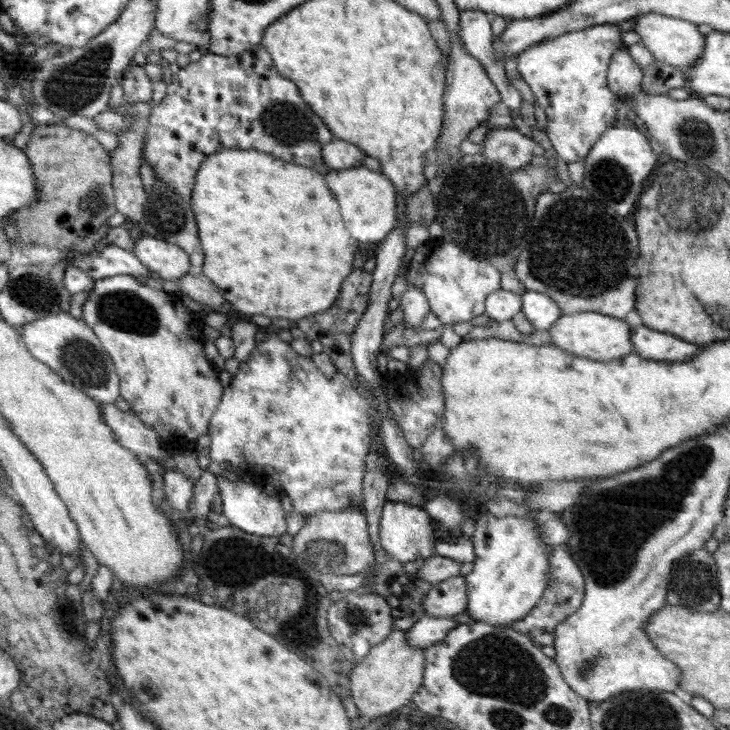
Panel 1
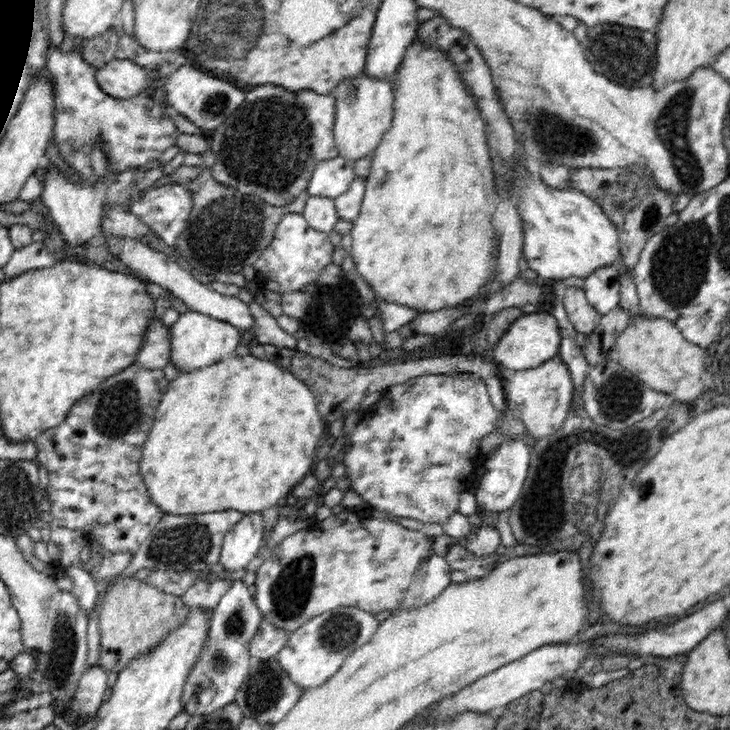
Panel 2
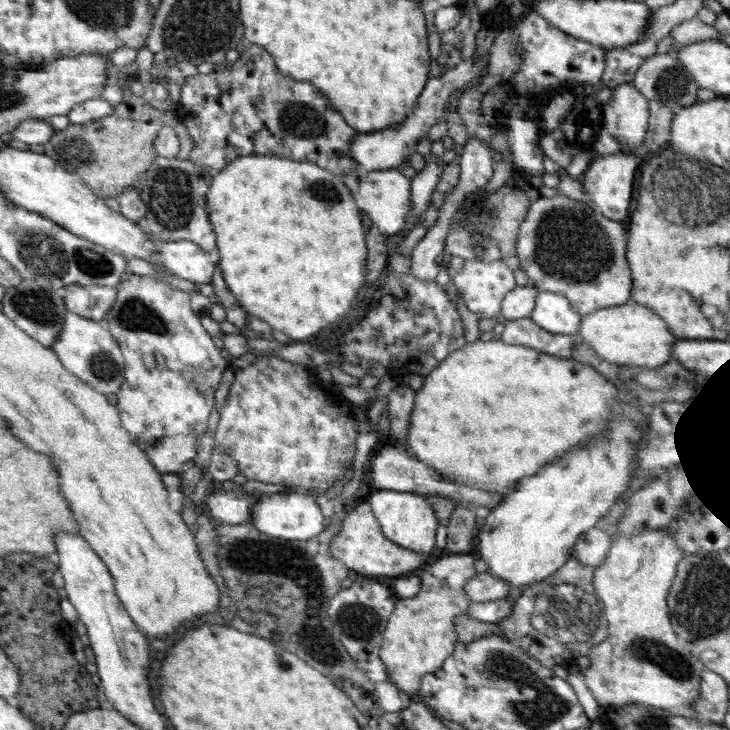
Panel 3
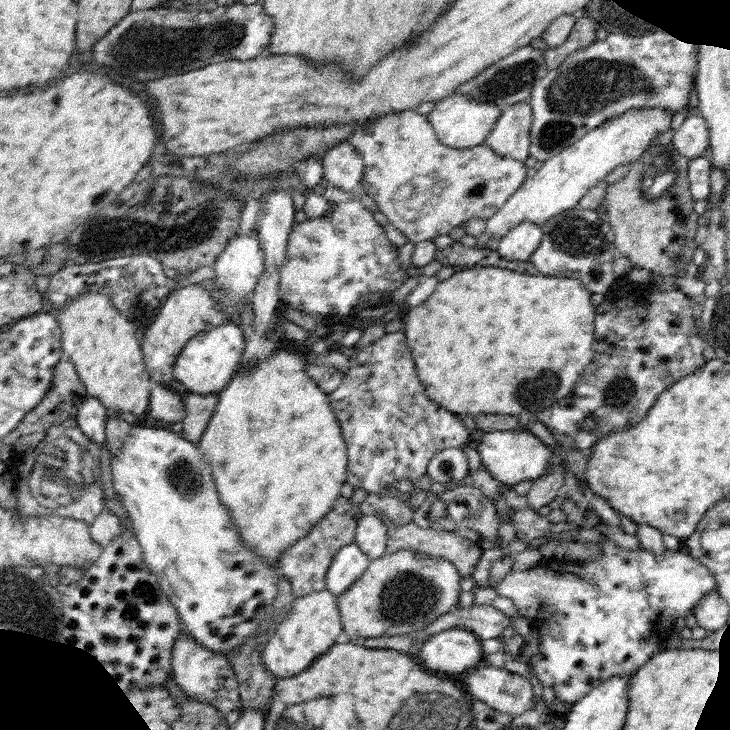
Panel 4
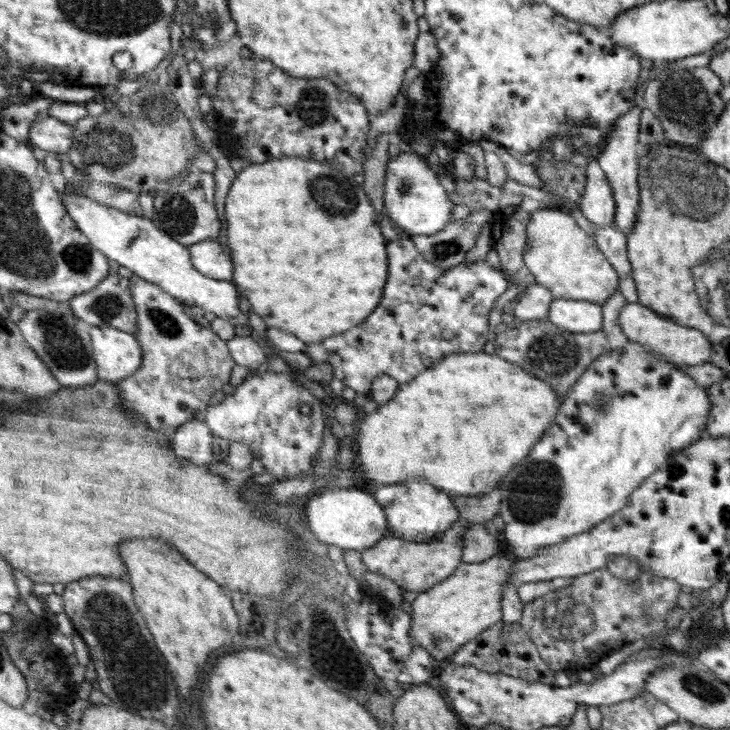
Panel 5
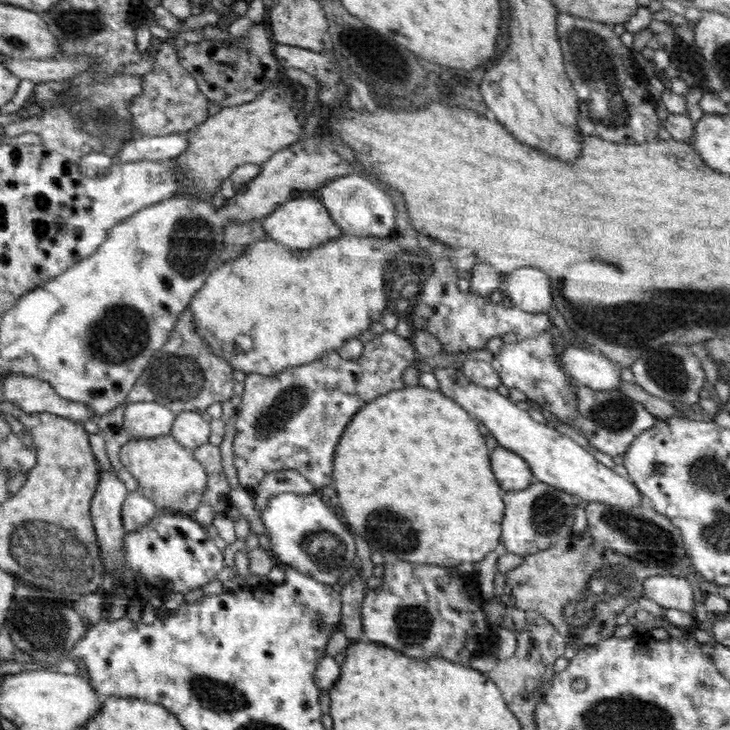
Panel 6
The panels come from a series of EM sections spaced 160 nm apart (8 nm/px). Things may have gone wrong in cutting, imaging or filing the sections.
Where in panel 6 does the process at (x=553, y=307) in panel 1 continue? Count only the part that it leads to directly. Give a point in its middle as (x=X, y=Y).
(x=145, y=419)

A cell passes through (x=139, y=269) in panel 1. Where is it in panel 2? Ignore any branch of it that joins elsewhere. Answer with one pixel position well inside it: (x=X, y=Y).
(x=214, y=681)

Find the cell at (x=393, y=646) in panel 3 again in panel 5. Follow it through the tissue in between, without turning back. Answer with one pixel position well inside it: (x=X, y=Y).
(x=445, y=618)

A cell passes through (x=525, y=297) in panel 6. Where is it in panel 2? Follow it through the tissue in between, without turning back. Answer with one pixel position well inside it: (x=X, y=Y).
(x=432, y=575)

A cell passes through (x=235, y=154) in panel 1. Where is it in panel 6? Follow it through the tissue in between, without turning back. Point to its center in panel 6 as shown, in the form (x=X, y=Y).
(x=411, y=471)

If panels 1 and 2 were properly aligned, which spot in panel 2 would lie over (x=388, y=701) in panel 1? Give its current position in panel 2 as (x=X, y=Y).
(x=702, y=376)

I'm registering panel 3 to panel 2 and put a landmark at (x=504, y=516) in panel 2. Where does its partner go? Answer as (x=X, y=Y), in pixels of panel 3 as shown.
(x=229, y=519)

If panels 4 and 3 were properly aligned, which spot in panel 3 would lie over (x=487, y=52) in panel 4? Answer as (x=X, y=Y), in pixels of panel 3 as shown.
(x=29, y=354)

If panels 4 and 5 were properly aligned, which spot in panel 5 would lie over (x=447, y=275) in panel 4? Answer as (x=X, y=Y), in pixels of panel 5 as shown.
(x=253, y=318)

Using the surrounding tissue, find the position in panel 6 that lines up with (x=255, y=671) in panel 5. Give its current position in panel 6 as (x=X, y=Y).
(x=470, y=57)

